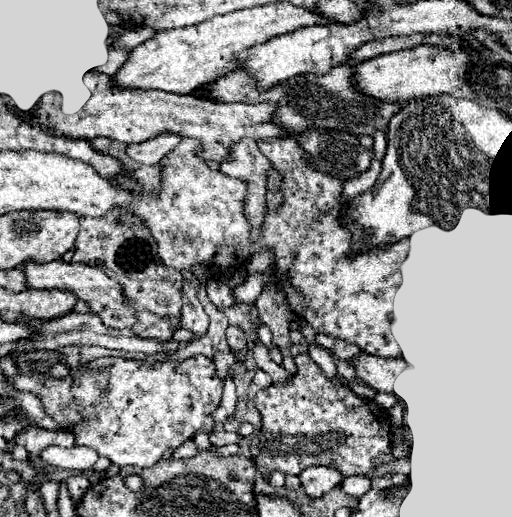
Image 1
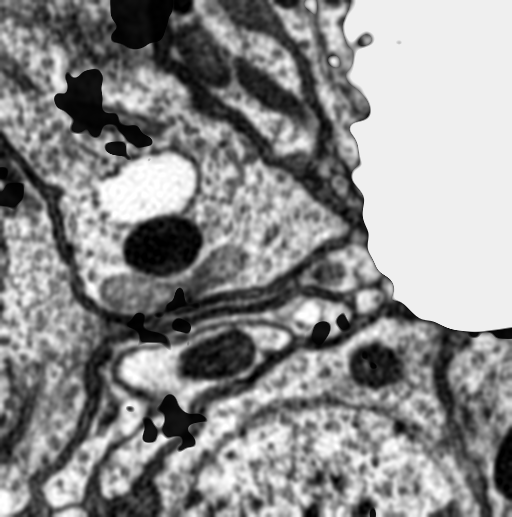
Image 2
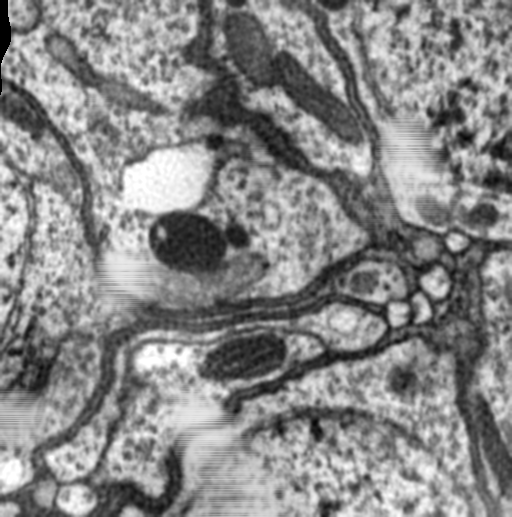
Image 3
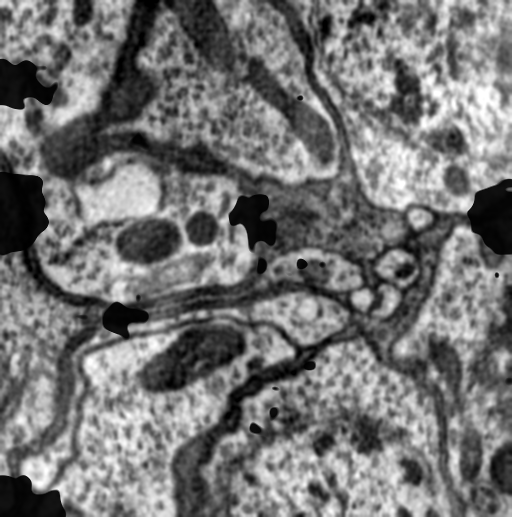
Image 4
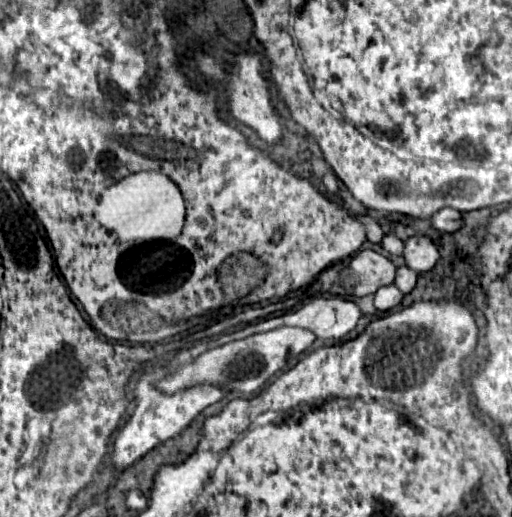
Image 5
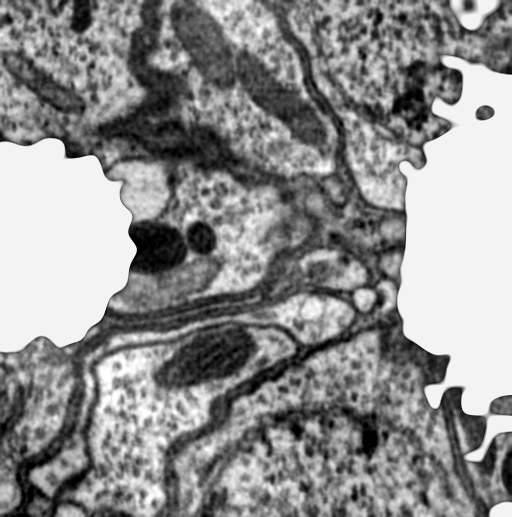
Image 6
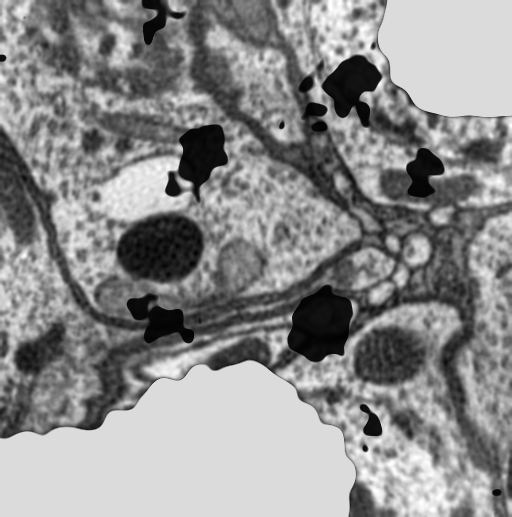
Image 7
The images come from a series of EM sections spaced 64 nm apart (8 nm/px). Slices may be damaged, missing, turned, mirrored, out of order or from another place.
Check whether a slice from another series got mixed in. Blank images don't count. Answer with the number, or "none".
1

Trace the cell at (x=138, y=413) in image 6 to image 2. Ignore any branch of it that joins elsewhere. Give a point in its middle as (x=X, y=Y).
(x=178, y=376)

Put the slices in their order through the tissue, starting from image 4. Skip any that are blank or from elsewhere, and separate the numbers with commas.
4, 6, 3, 2, 7, 5

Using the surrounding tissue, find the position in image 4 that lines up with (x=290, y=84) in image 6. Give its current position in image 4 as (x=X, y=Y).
(x=292, y=84)

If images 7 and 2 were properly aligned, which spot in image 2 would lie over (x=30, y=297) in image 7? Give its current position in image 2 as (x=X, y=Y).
(x=39, y=296)

